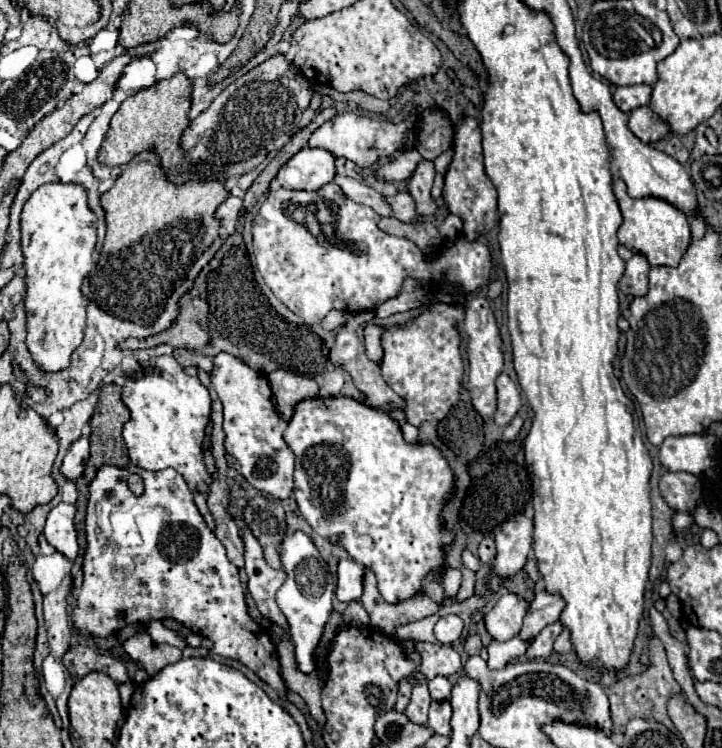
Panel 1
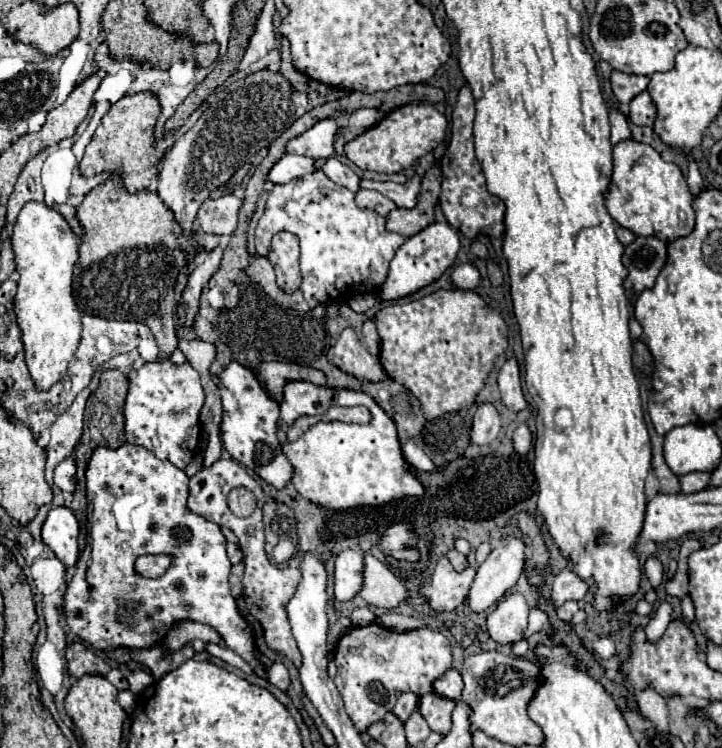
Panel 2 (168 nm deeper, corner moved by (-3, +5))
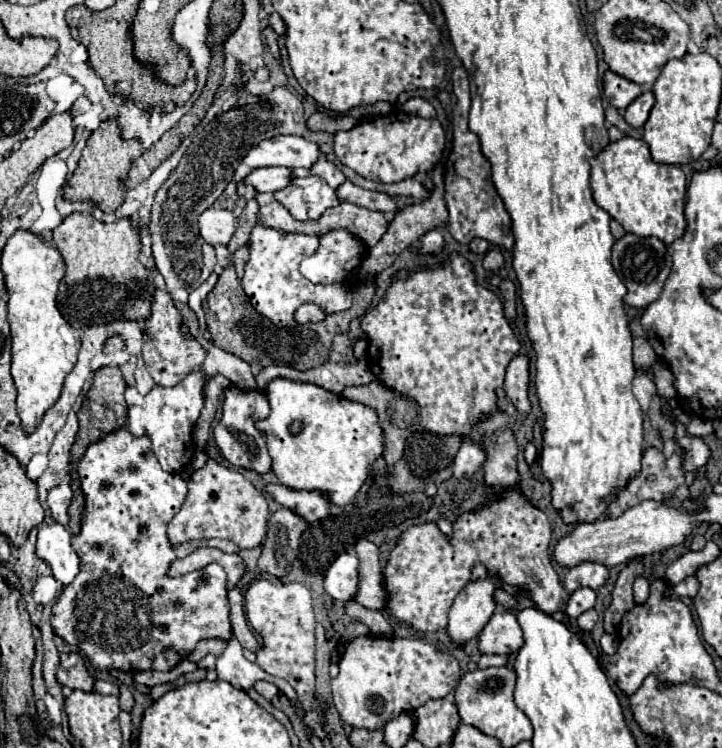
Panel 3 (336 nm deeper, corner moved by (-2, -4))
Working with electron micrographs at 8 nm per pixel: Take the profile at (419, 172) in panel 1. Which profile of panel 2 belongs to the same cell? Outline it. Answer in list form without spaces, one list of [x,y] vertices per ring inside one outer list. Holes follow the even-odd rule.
[[[419,176],[409,178],[405,184],[395,184],[395,182],[373,182],[373,180],[361,180],[361,188],[367,190],[377,190],[389,200],[393,200],[401,208],[413,208],[417,202],[417,194],[421,188]]]

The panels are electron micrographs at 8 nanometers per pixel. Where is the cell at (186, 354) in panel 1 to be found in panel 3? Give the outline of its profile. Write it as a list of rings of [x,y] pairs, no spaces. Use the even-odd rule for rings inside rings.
[[[72,213],[52,233],[58,251],[62,251],[66,261],[64,289],[58,293],[58,305],[72,327],[80,329],[112,321],[138,321],[150,317],[156,291],[154,271],[146,269],[140,261],[142,241],[132,219],[102,223],[92,215]]]

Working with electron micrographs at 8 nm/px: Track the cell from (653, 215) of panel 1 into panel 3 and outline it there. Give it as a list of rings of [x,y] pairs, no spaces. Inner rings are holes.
[[[624,137],[610,143],[598,157],[592,159],[592,193],[598,207],[610,213],[628,233],[656,235],[666,245],[686,233],[684,217],[686,175],[676,165],[656,163],[650,157],[648,145],[642,139]]]

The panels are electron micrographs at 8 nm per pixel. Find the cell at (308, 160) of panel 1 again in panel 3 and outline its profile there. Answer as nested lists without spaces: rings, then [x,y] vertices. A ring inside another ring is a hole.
[[[264,167],[264,169],[254,169],[244,181],[246,185],[252,185],[258,193],[274,193],[290,185],[292,179],[294,175],[286,167]]]

